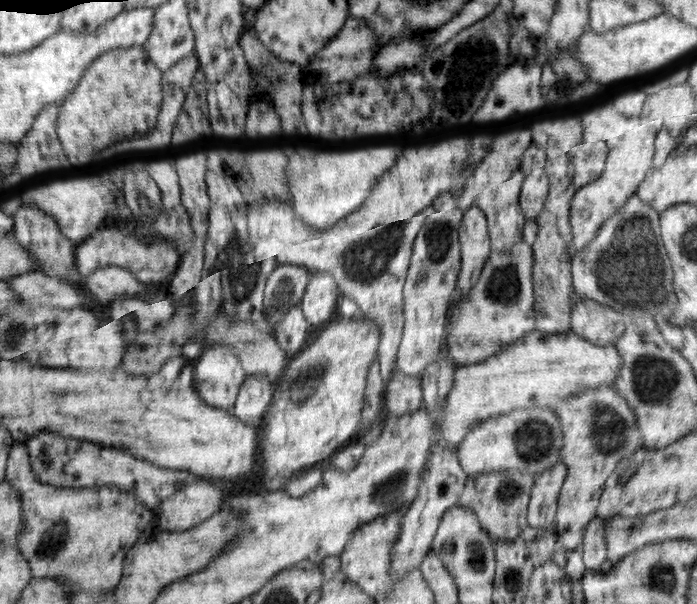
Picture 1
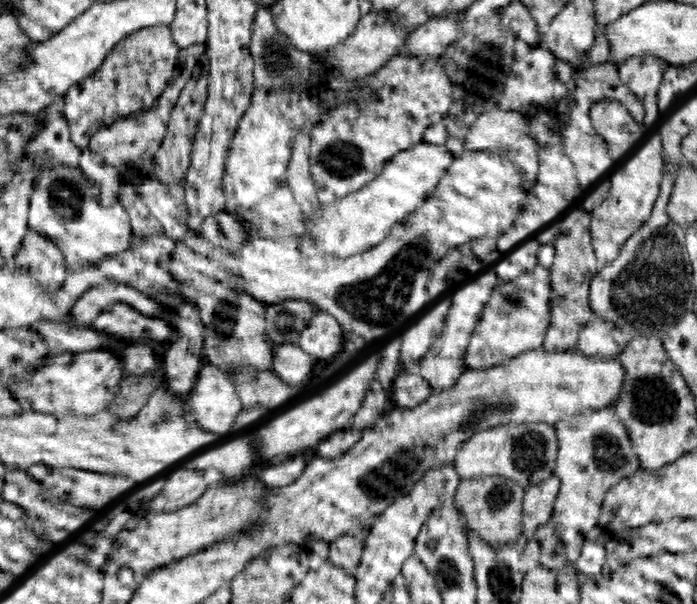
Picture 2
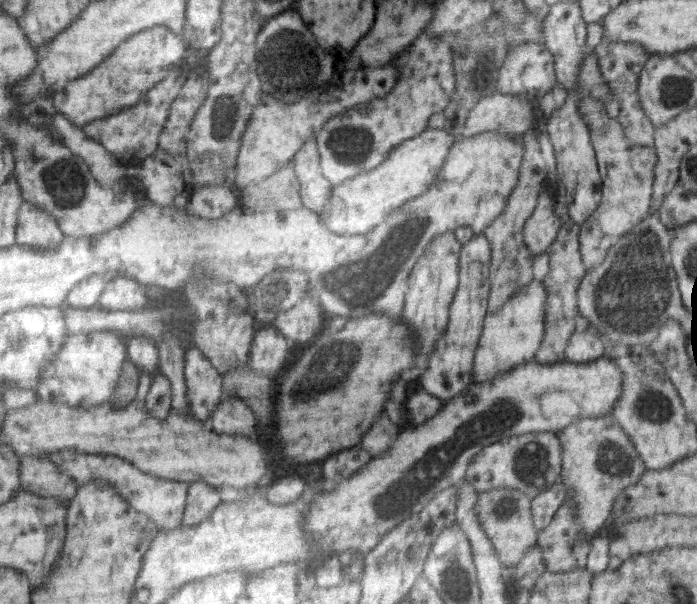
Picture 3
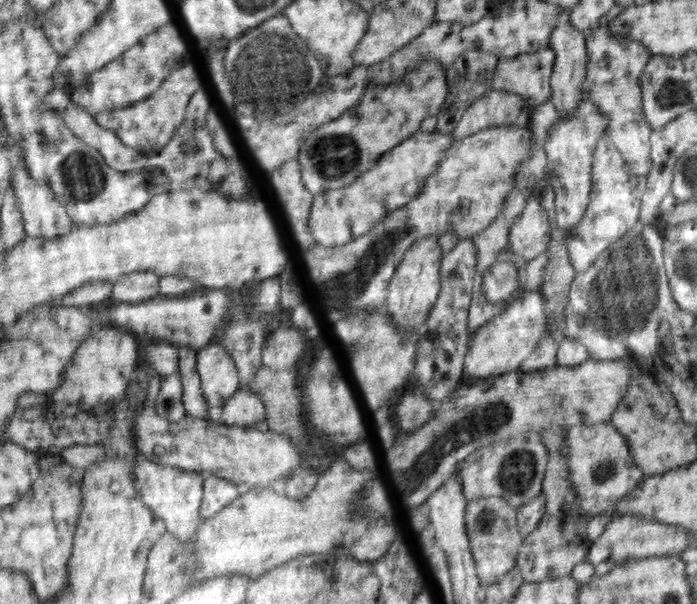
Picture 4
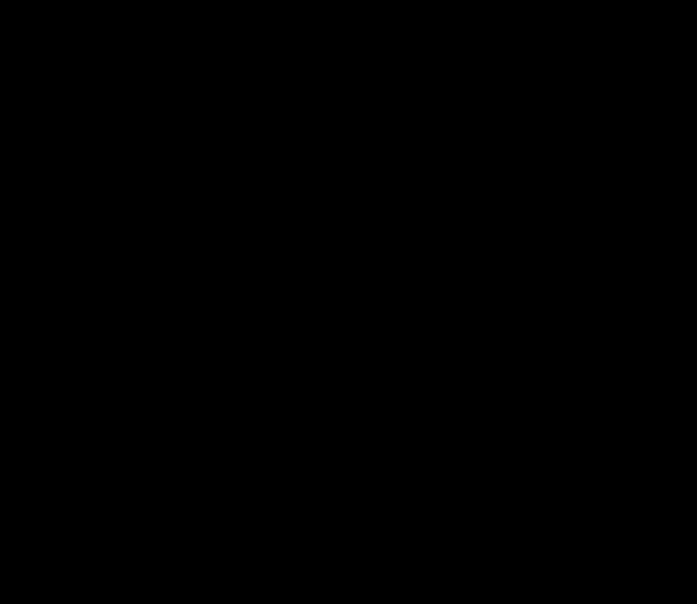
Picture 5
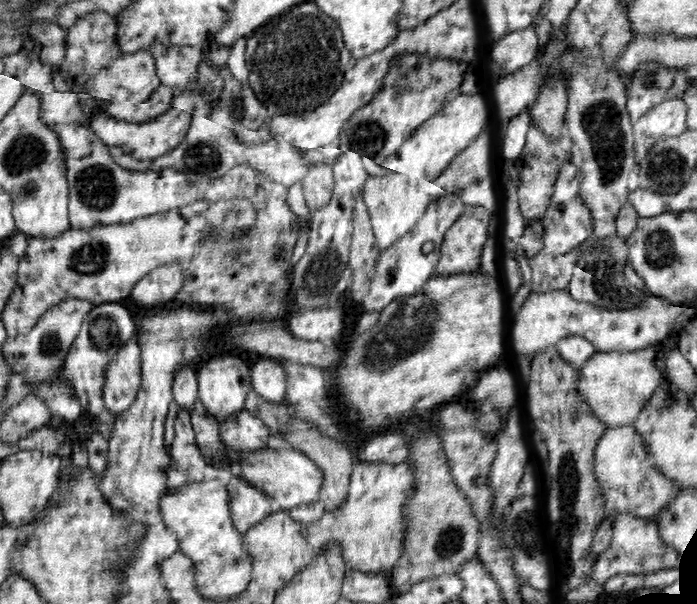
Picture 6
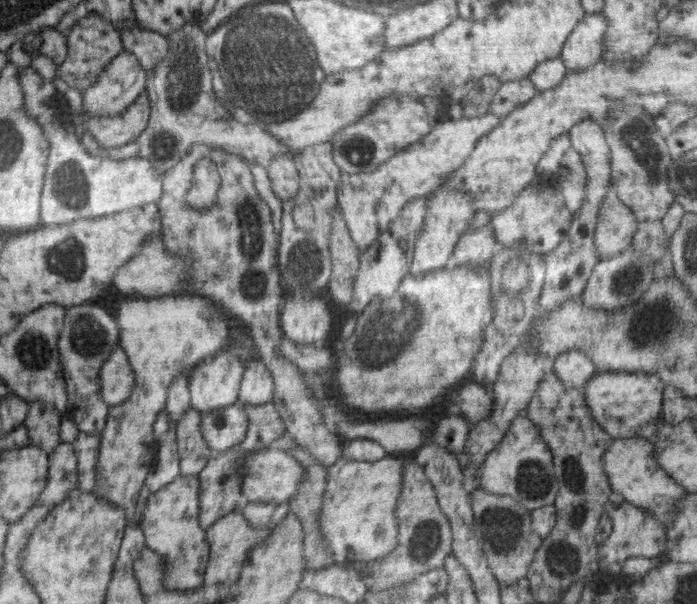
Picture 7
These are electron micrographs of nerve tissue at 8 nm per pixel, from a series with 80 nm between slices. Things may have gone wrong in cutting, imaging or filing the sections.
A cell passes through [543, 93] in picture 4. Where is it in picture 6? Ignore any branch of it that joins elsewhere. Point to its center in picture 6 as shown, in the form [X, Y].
[516, 48]

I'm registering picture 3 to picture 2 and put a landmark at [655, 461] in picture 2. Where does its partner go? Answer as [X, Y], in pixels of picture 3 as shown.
[652, 460]

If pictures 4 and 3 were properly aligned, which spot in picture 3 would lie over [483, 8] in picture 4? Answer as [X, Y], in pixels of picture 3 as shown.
[489, 5]

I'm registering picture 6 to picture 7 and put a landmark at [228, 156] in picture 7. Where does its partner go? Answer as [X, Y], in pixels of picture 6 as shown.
[270, 166]

